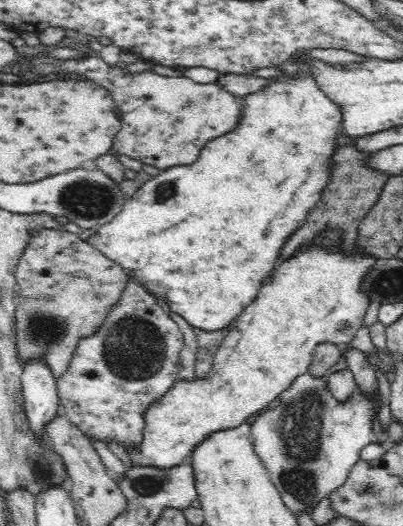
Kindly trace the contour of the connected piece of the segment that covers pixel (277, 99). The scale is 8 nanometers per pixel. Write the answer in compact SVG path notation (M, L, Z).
M291 60L291 67L283 69L283 77L279 77L279 81L272 81L273 85L266 85L264 89L256 93L247 94L243 97L242 115L239 117L238 125L235 130L223 136L209 141L201 151L199 162L192 163L189 166L176 166L167 169L165 173L161 171L161 175L155 176L153 181L149 181L147 185L143 185L143 189L133 196L129 201L127 209L123 211L123 215L117 217L115 223L105 225L97 231L96 235L87 239L87 243L98 249L103 255L110 258L111 261L118 263L132 280L147 290L154 296L157 301L161 301L163 305L167 305L173 313L181 315L185 321L188 321L193 328L203 331L223 331L239 319L239 315L245 311L245 307L249 307L257 295L261 293L263 285L273 277L275 269L279 269L279 265L286 261L283 259L283 249L289 243L289 239L303 228L303 225L309 221L311 211L321 203L325 205L324 194L329 187L329 183L333 181L334 166L336 163L337 149L341 147L341 139L345 137L343 128L343 117L339 117L339 109L335 109L335 105L331 105L331 101L327 101L327 93L320 89L319 84L315 83L315 76L311 73L311 68L307 68L307 60Z

